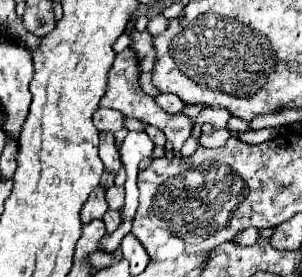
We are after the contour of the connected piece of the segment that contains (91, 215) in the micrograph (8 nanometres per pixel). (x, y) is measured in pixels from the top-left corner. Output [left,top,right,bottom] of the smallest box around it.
[81,187,107,223]

